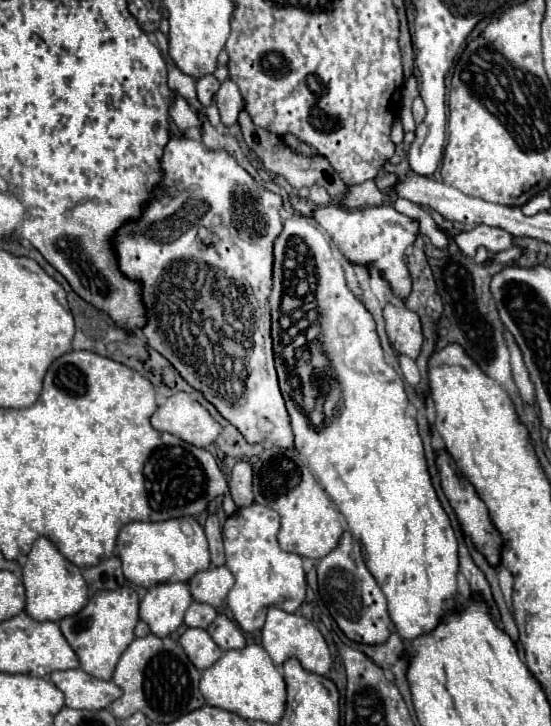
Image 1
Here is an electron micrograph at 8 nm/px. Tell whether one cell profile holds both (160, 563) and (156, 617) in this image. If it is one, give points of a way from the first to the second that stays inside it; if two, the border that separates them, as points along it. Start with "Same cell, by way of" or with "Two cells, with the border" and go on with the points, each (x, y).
Two cells, with the border (144, 590), (153, 588), (154, 586), (163, 583), (187, 583)

